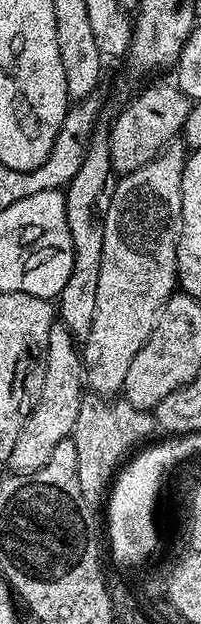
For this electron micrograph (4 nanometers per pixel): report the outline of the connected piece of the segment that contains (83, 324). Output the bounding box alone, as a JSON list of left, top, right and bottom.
[57,129,117,337]

